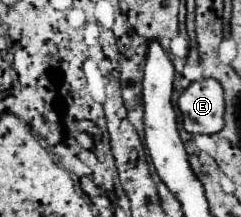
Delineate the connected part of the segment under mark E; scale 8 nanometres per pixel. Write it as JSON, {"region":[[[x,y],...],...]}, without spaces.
{"region":[[[201,79],[191,83],[177,101],[187,133],[217,133],[223,129],[225,101],[219,81]]]}

